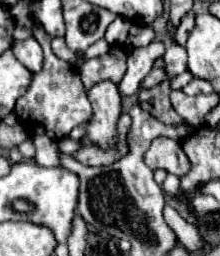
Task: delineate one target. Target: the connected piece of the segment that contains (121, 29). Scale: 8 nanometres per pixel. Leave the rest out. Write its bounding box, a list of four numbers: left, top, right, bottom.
[105,16,131,46]

